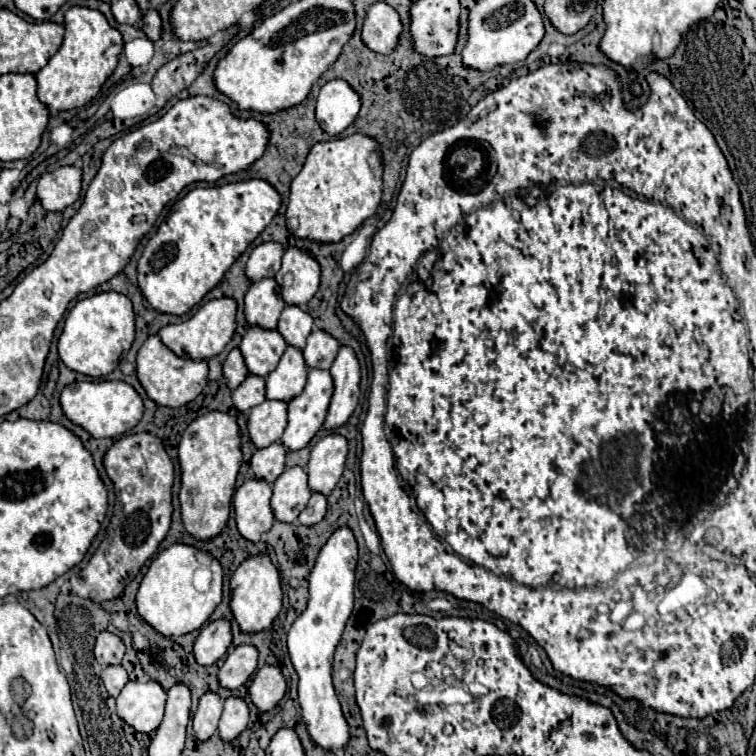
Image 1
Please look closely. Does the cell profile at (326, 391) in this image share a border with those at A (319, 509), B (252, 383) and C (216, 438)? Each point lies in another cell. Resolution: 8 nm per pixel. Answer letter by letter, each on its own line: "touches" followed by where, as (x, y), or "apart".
A: apart
B: apart
C: apart

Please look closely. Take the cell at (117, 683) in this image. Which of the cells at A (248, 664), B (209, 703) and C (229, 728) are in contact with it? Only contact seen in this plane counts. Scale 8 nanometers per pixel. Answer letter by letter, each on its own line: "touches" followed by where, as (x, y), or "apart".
A: apart
B: apart
C: apart

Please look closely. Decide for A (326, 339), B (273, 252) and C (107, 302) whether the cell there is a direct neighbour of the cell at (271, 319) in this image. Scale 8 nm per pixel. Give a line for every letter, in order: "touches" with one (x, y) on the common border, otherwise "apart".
A: apart
B: touches (263, 277)
C: apart

